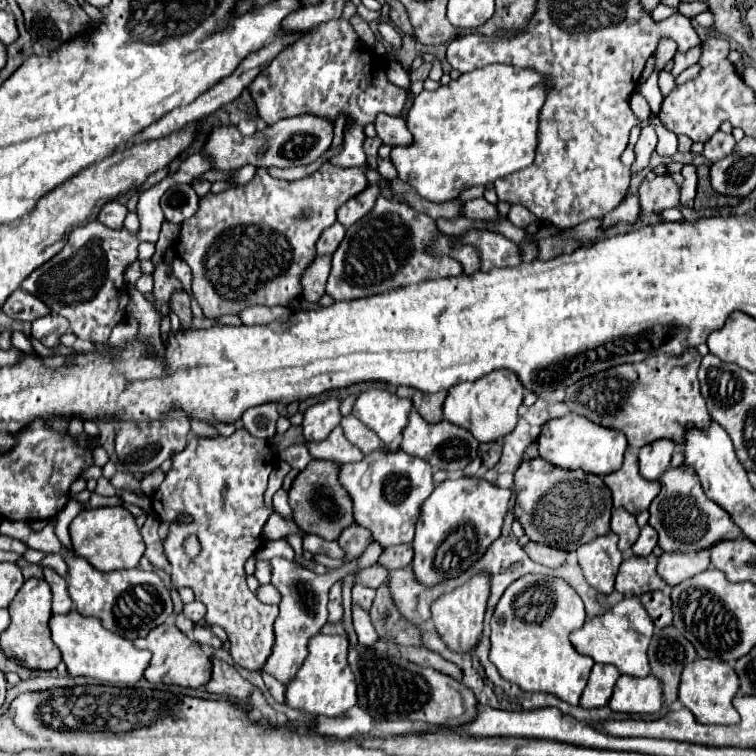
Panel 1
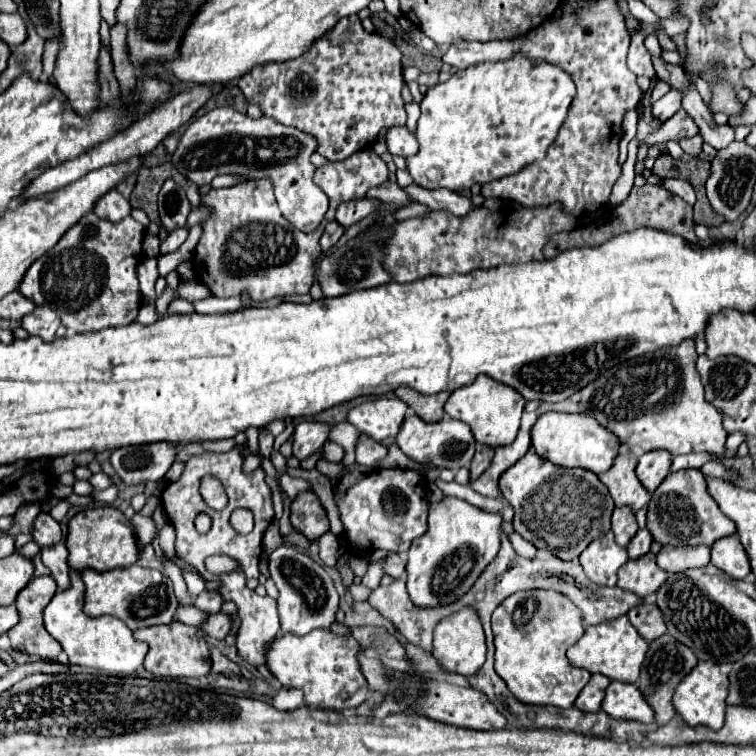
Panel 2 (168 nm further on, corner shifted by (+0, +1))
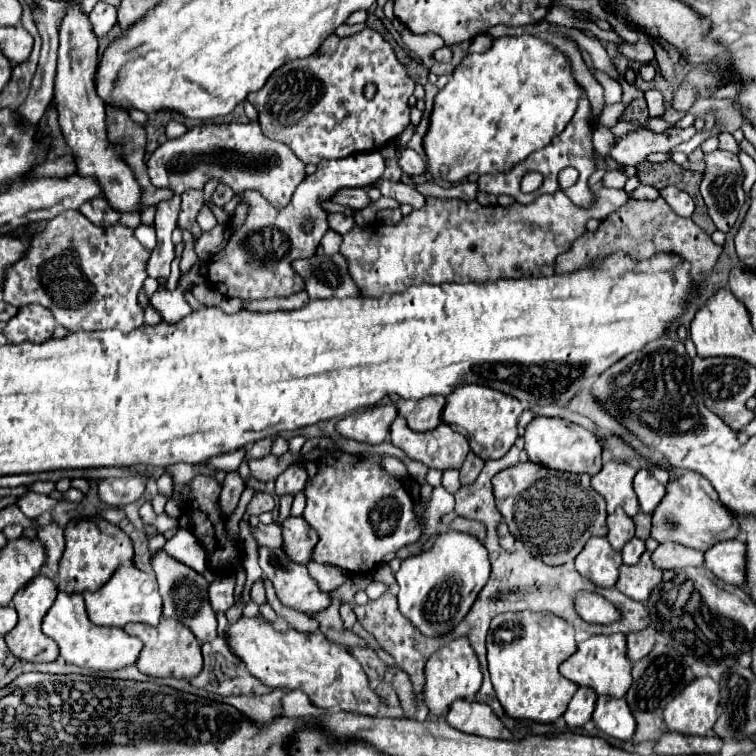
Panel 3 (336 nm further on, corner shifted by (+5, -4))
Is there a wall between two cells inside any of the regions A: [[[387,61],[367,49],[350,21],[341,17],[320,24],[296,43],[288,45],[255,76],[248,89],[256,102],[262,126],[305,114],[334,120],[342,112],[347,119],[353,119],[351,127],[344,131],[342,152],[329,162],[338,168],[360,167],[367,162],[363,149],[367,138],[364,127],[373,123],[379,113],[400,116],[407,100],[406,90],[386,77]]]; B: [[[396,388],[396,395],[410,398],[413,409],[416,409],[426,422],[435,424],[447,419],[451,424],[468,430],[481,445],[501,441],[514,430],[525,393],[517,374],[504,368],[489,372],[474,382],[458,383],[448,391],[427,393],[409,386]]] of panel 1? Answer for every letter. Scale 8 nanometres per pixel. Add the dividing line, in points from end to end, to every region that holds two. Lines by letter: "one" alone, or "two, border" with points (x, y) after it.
A: one
B: two, border (447, 391), (442, 403), (443, 418)

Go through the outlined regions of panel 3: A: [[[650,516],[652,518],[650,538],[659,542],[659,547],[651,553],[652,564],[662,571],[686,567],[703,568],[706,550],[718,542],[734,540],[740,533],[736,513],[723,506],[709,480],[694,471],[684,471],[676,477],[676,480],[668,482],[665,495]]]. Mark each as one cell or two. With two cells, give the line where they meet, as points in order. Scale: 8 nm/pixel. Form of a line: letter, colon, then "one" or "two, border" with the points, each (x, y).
A: two, border (659, 543), (670, 540), (674, 543), (698, 549), (703, 553)

